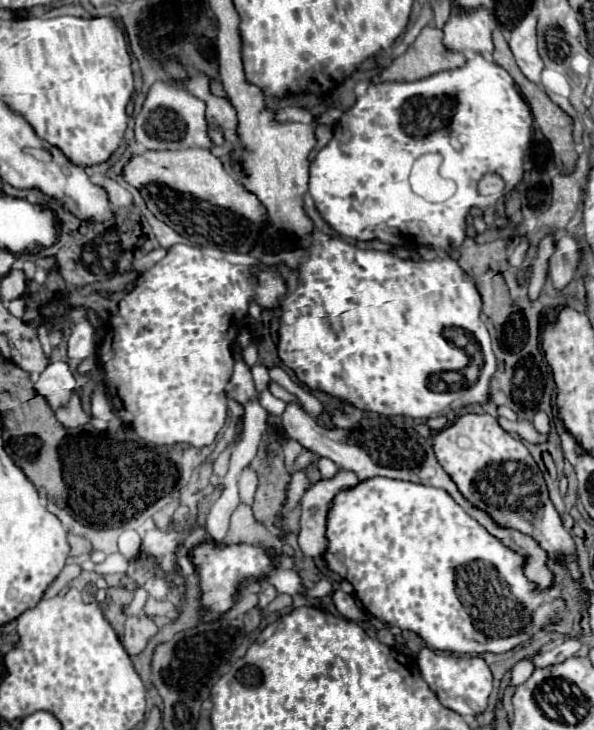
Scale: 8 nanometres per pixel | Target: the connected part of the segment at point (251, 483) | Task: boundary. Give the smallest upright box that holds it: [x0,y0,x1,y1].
[240,473,258,505]

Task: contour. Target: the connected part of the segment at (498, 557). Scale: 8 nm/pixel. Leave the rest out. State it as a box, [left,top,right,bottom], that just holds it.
[326,477,564,653]

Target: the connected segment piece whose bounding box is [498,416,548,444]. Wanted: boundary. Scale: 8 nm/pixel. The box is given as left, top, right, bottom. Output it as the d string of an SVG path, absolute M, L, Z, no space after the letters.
M498 418L499 425L509 433L518 433L519 436L533 444L540 444L548 439L547 435L539 434L533 424L528 420L508 421L508 419Z

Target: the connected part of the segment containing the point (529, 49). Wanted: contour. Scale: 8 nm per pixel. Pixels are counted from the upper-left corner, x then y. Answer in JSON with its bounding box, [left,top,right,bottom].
[508,15,544,83]

